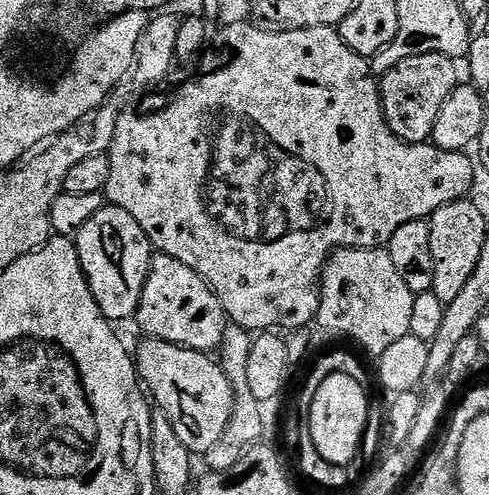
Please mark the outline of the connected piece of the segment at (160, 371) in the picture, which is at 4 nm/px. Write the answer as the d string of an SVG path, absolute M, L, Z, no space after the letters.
M145 337L143 341L134 350L134 361L155 409L170 420L174 433L193 456L207 456L210 448L222 440L222 432L226 432L226 424L230 424L236 403L236 393L223 365L203 350L191 350L157 338Z

